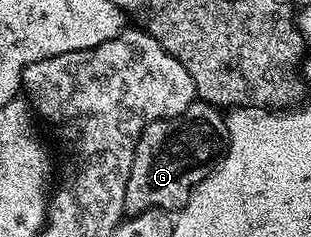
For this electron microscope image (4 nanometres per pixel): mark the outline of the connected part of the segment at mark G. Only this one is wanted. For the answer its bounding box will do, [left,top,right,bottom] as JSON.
[124,101,228,215]

